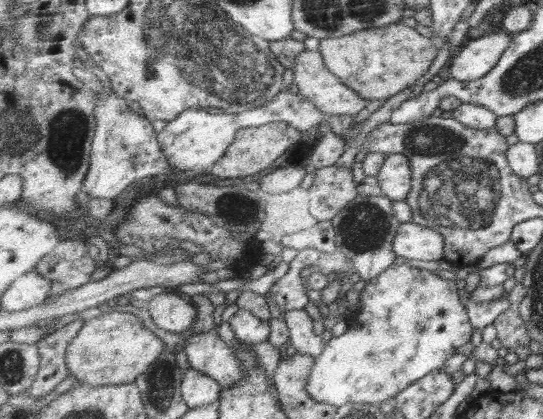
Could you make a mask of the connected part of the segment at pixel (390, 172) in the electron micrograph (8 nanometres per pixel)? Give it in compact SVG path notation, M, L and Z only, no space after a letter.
M387 154L377 179L381 194L388 200L406 201L413 188L413 171L409 158L405 154Z

